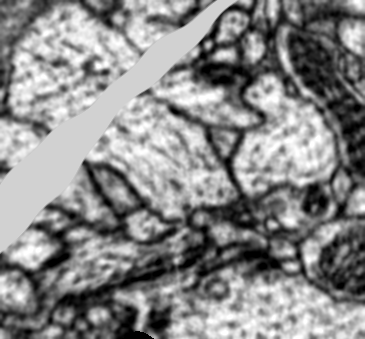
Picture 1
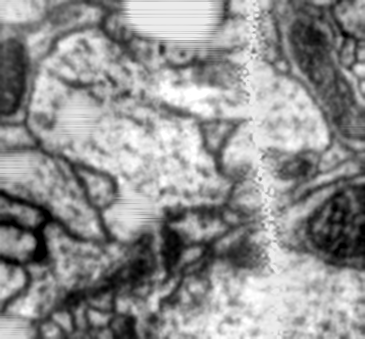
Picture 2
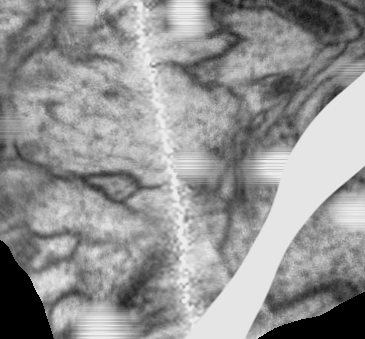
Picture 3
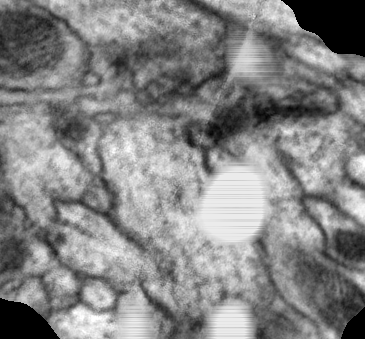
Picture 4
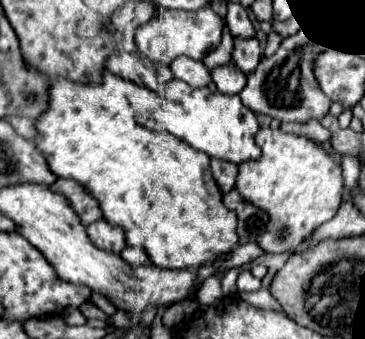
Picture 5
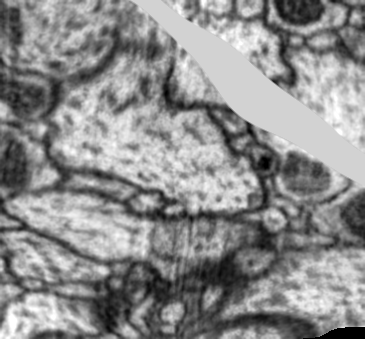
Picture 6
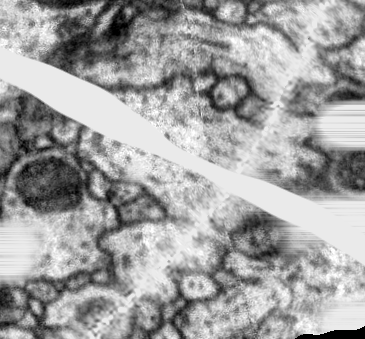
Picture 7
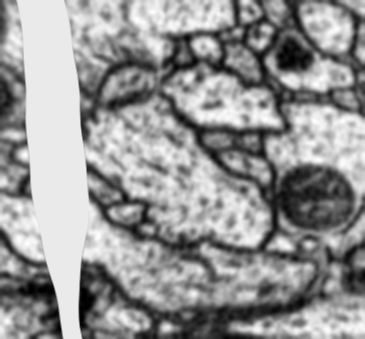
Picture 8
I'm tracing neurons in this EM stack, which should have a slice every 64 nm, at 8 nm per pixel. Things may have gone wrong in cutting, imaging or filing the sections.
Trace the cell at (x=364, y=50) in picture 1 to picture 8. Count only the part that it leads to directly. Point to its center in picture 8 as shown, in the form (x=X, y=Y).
(x=331, y=29)

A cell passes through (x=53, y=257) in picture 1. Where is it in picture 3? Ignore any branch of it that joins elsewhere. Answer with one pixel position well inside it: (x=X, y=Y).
(x=47, y=287)

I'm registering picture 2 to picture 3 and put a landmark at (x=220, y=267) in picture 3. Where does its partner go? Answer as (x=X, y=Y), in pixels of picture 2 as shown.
(x=156, y=324)

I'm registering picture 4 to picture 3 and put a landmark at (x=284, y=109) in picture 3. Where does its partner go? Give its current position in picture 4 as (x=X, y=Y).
(x=78, y=101)

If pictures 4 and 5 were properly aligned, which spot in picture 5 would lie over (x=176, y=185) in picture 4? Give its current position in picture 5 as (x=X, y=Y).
(x=148, y=199)

